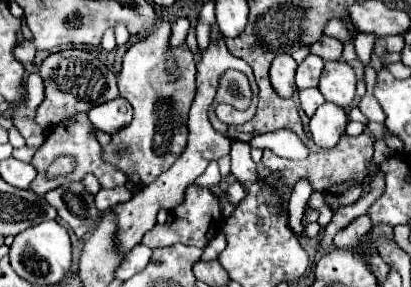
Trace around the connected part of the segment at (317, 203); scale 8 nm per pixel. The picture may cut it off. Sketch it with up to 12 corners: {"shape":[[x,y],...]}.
{"shape":[[315,191],[309,197],[309,207],[319,217],[329,217],[329,205],[325,195]]}

